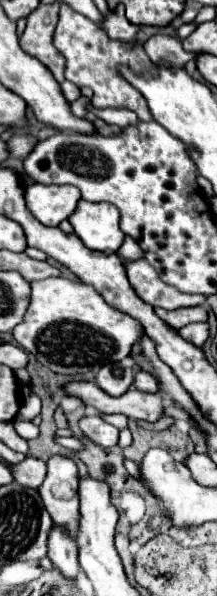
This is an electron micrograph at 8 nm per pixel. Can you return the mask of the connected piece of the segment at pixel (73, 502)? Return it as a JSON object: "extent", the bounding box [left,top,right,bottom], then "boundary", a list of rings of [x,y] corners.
{"extent":[38,456,78,534],"boundary":[[[52,456],[48,460],[48,472],[38,488],[46,510],[54,524],[64,526],[70,534],[78,532],[78,468],[74,460],[66,456]]]}

